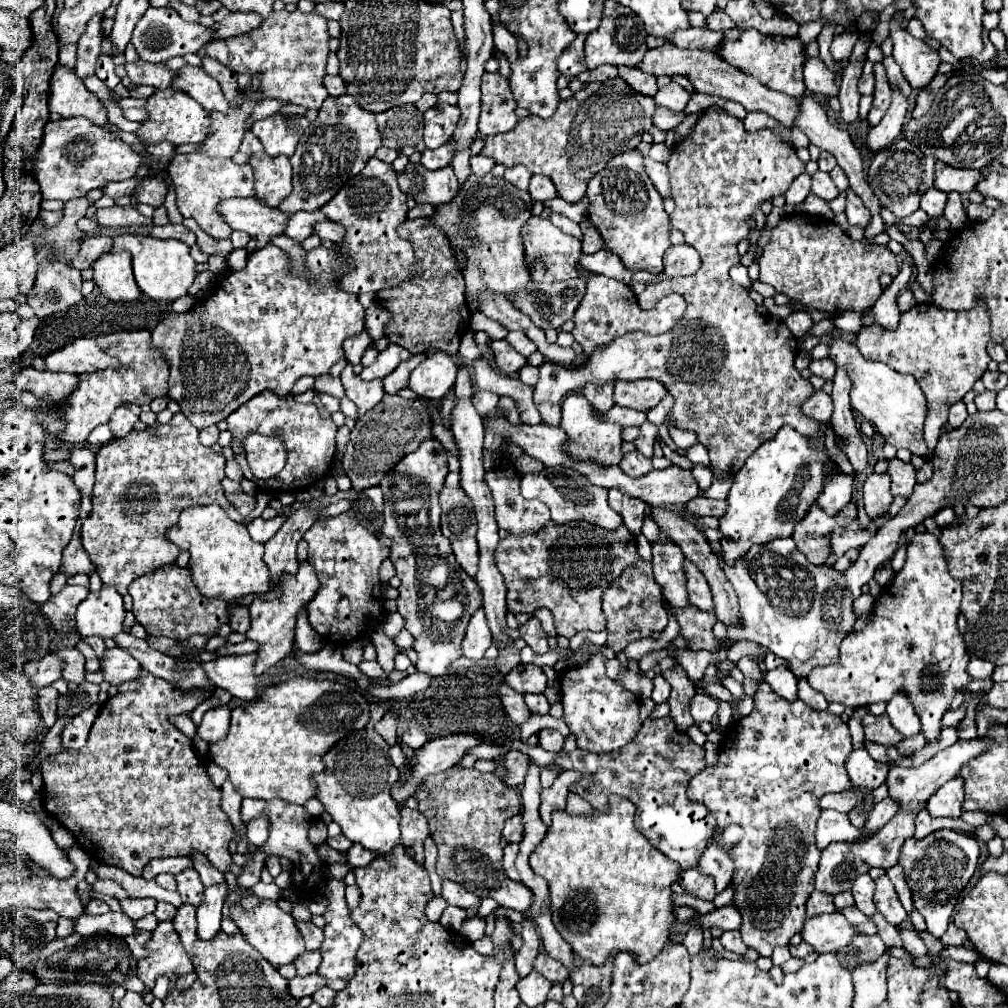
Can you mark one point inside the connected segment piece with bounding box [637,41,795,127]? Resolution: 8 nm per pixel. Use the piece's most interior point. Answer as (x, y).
(709, 73)

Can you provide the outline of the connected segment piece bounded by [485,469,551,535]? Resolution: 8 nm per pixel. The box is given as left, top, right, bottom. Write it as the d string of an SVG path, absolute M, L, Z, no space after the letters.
M495 469L485 473L485 483L495 501L497 525L509 533L533 533L551 521L549 507L539 499L523 499L519 491L519 473Z

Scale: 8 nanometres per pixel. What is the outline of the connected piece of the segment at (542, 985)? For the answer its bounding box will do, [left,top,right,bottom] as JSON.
[517,971,551,1007]

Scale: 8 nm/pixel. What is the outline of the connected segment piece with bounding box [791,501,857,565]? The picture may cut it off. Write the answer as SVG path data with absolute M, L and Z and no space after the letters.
M851 501L841 515L827 515L821 511L821 507L815 503L811 505L809 513L797 523L793 531L793 539L797 549L815 565L823 565L823 559L827 559L829 551L829 533L837 525L847 523L847 519L853 519L857 515L857 505Z

